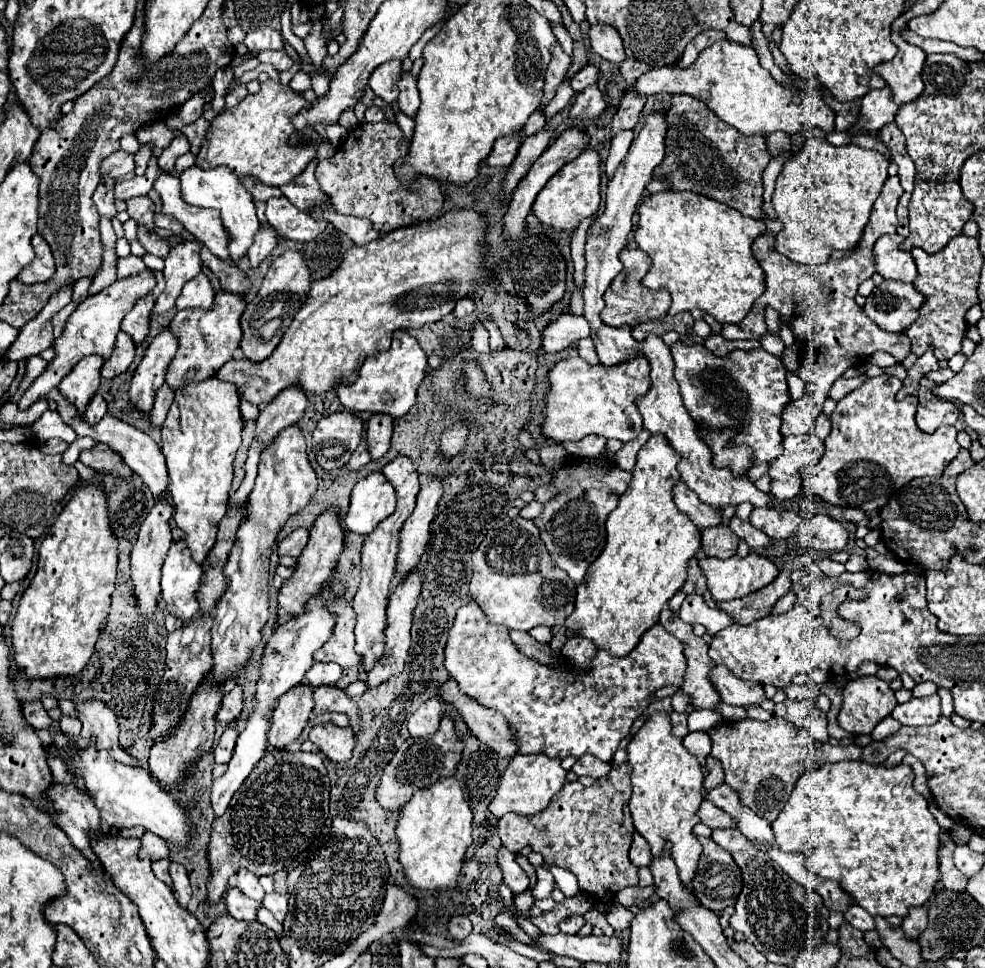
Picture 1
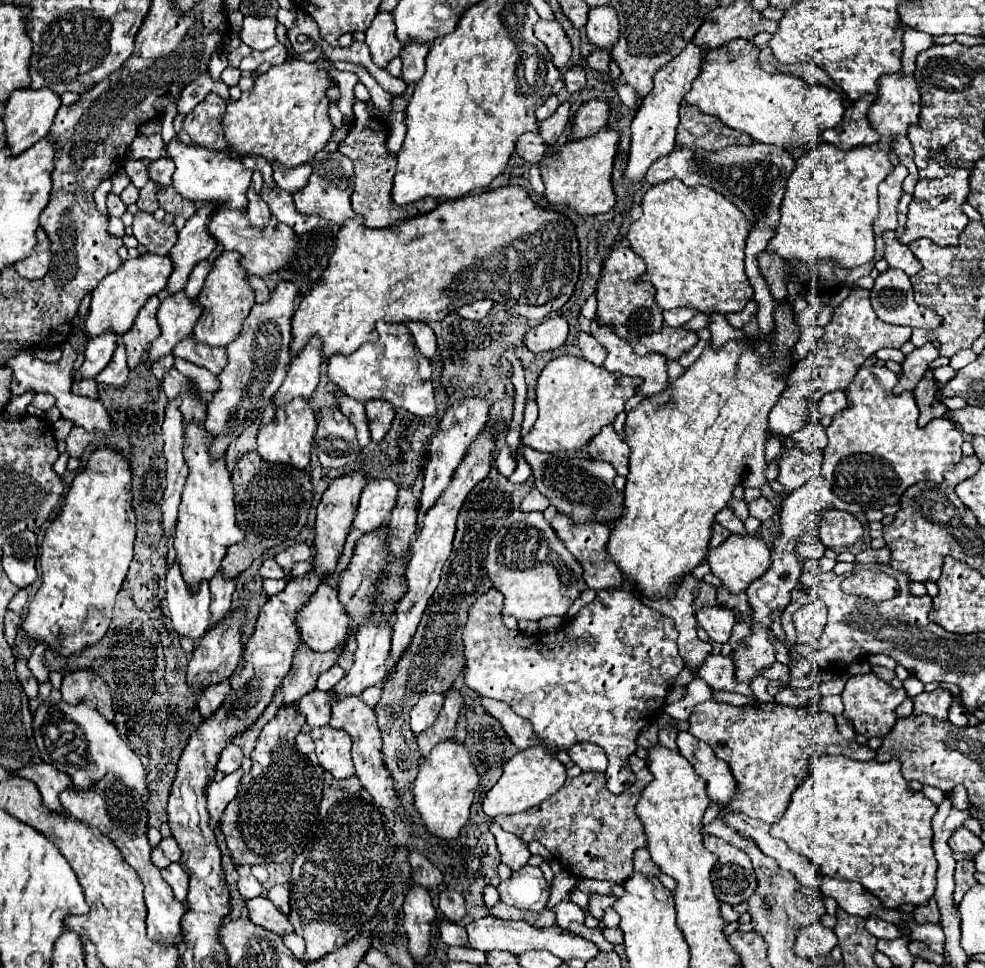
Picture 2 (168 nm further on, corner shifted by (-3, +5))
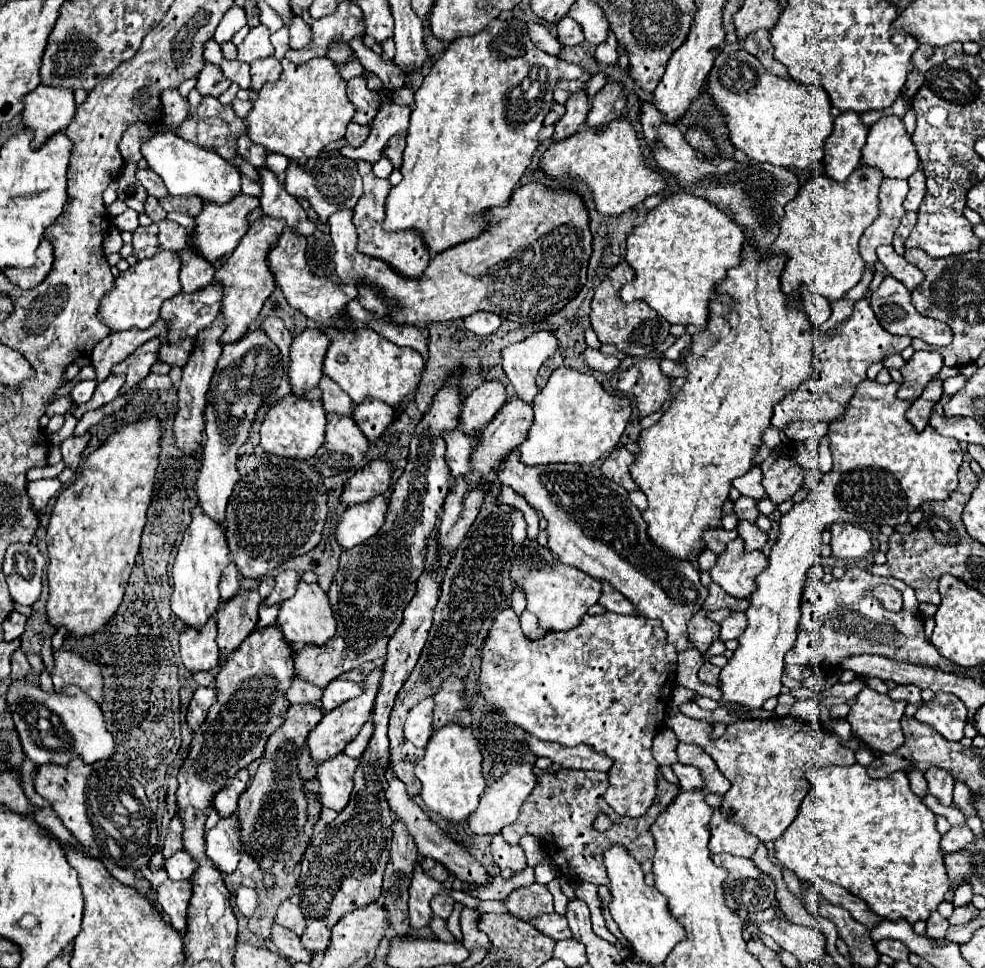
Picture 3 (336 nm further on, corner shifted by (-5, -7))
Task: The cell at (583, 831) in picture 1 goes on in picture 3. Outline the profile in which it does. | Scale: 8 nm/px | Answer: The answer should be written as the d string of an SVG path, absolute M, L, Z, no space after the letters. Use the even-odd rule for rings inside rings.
M560 769L556 775L540 775L540 785L536 787L536 793L528 797L528 801L522 805L520 817L510 827L504 827L500 833L504 841L512 845L518 845L518 841L524 835L534 835L542 839L546 845L548 859L552 859L558 871L574 883L594 883L596 887L608 885L610 879L604 867L604 853L614 845L622 845L628 853L632 853L632 857L638 859L638 863L650 861L654 855L650 825L656 819L656 813L660 813L664 805L672 803L672 797L676 797L678 793L678 785L660 779L654 803L650 805L648 813L644 813L644 817L638 819L614 813L604 801L606 789L608 789L608 777L606 773L600 771ZM600 813L612 819L612 829L604 833L594 829L594 821Z

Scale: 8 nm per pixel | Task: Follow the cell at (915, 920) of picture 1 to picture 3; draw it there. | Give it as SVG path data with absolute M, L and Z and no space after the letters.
M934 911L926 921L926 935L932 939L942 939L946 935L946 929L948 929L948 921L938 911Z

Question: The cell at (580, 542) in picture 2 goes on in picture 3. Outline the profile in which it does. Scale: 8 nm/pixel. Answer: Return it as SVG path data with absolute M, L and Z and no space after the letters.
M600 581L602 583L602 595L600 595L600 605L608 611L620 613L620 615L634 615L634 605L620 593L616 591L608 581Z

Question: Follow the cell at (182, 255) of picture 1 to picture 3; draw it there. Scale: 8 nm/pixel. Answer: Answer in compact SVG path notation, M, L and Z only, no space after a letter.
M242 195L236 197L236 201L230 201L228 205L204 205L202 213L196 217L196 225L188 235L188 243L190 247L208 263L214 263L216 259L220 259L226 253L232 253L238 245L238 241L244 237L244 233L248 231L248 221L246 215L256 209L260 203L256 197L250 195Z

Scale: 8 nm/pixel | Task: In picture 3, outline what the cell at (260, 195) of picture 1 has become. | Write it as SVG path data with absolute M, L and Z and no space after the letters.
M246 133L238 137L238 157L250 165L254 165L256 169L266 167L266 153L264 149L260 149L258 145L252 145L252 141L248 141Z

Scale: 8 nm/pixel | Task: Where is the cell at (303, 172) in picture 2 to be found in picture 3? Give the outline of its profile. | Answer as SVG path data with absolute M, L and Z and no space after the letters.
M270 153L268 159L266 159L266 167L278 177L278 183L284 183L288 163L290 163L290 161L288 161L284 155L278 155L278 153Z

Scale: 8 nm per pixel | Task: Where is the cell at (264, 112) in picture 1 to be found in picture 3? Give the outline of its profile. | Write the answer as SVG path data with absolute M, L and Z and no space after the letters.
M324 57L296 65L284 59L282 67L280 79L266 83L258 91L258 99L246 115L246 135L252 143L262 145L266 153L280 153L298 165L306 165L328 143L344 137L346 125L354 117L354 107L346 97L346 81L338 75L334 61Z

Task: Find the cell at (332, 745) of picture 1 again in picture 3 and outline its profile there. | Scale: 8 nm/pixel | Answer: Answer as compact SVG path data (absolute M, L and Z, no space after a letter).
M338 753L318 765L318 781L320 781L320 801L324 807L340 811L350 799L354 785L354 771L358 761L348 757L346 753Z

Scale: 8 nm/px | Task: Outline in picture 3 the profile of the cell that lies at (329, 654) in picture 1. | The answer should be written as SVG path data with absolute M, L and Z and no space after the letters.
M300 581L294 597L290 597L282 603L276 623L282 629L286 641L294 643L298 647L302 647L302 645L326 645L336 633L336 619L332 617L332 607L330 607L328 595L320 589L318 583L308 585L304 581Z

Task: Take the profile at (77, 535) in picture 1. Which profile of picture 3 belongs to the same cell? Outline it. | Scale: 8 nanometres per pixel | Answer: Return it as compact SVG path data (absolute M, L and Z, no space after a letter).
M144 419L134 425L122 427L118 433L96 449L84 463L78 479L60 493L48 523L48 587L50 597L46 603L48 623L54 629L68 629L70 637L84 637L100 633L106 623L116 615L128 577L136 563L140 535L146 523L146 509L150 505L158 455L160 455L160 427L156 419Z

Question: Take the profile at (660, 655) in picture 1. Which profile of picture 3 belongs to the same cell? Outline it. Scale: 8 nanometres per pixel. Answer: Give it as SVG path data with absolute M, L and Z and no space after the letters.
M504 609L492 623L488 637L484 641L482 647L482 669L480 669L480 695L484 697L484 701L488 705L498 707L500 711L504 711L512 723L516 723L518 727L522 727L526 733L542 739L542 741L556 741L564 747L576 747L576 745L588 745L598 753L604 753L608 757L614 759L614 765L608 772L609 787L604 795L606 803L618 813L618 815L626 815L626 817L640 817L646 813L648 805L652 805L652 797L656 795L656 773L658 773L658 763L652 757L652 739L658 735L658 731L664 727L666 721L666 713L668 713L668 705L672 701L672 687L674 687L674 679L676 679L676 647L668 645L666 641L666 633L660 625L660 621L656 619L644 619L640 615L618 615L612 611L600 613L600 615L584 615L580 625L576 625L570 631L552 631L546 633L542 639L538 641L530 641L522 635L520 631L520 621L514 613L514 609Z

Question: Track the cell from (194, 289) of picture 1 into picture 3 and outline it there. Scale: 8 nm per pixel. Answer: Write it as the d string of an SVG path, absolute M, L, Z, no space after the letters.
M188 245L184 247L180 259L182 259L180 271L182 293L196 293L200 289L206 289L214 281L216 269L212 265L204 265L200 257L192 257L192 253L188 253Z

